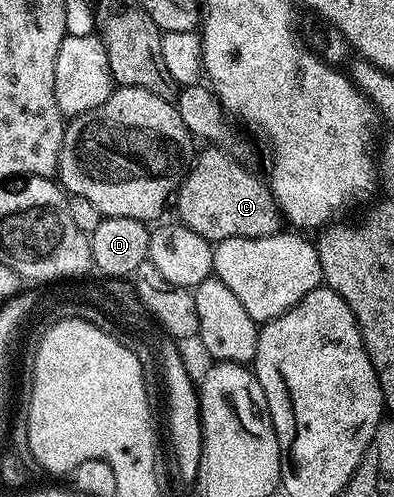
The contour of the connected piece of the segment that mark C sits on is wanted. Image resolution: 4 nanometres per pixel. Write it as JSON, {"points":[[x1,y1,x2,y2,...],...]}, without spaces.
{"points":[[203,149,200,153,198,150,193,164,188,168,186,177,174,194,173,209,174,205,176,211,179,212,179,221,212,243,218,243,225,239,237,239,238,237,245,239,268,237,280,232,281,229,279,204,271,193,270,184,264,178,262,181,261,178,254,177,237,158,230,157,223,149]]}

